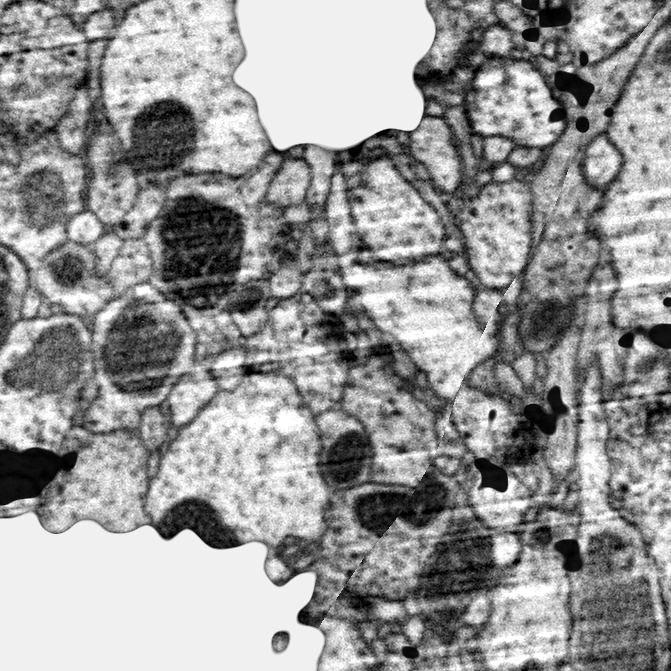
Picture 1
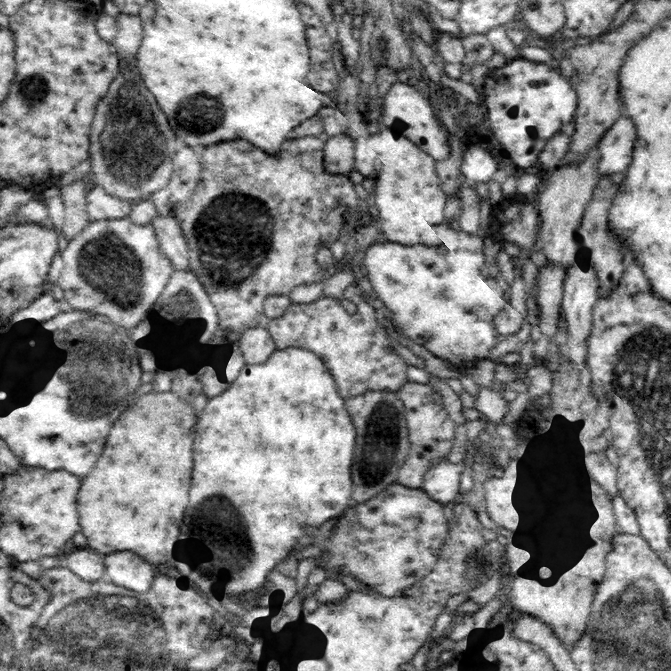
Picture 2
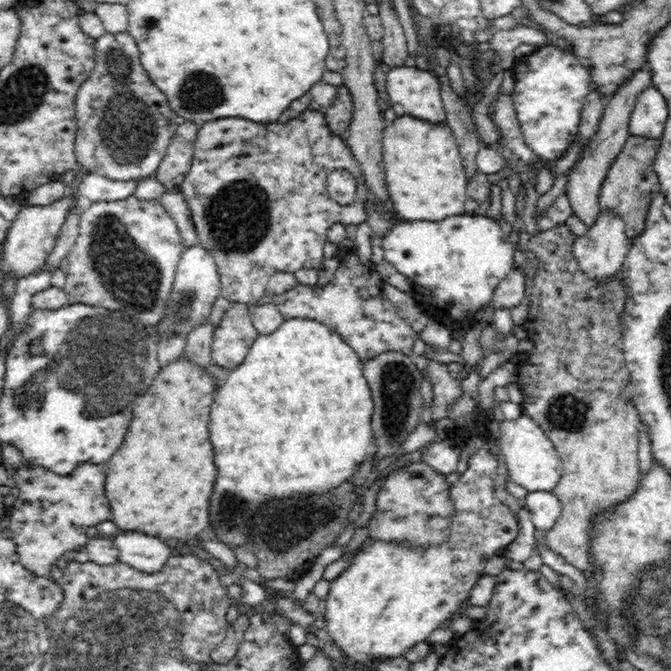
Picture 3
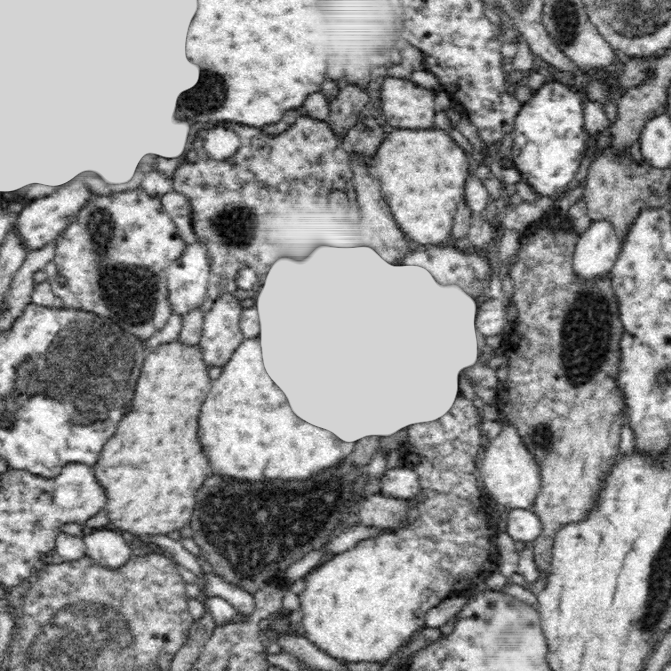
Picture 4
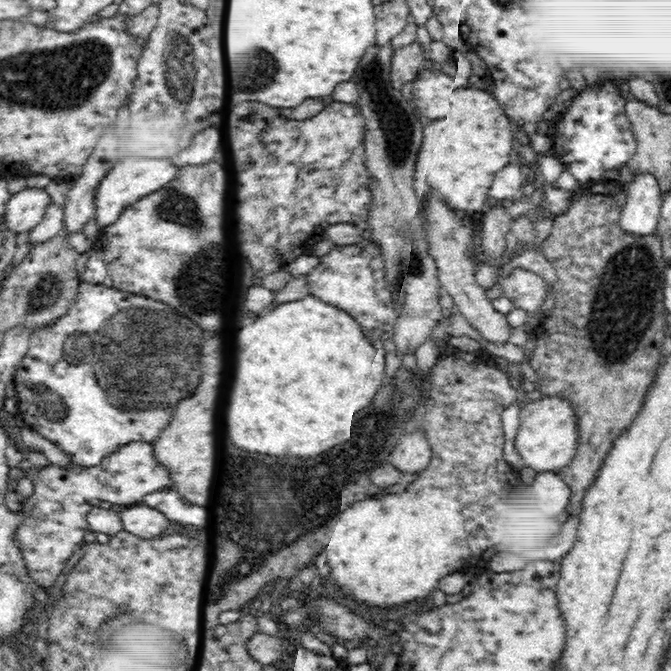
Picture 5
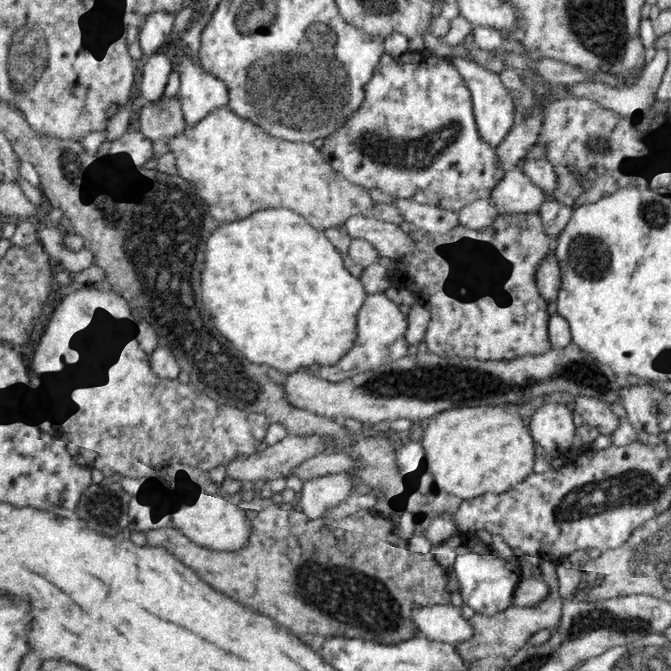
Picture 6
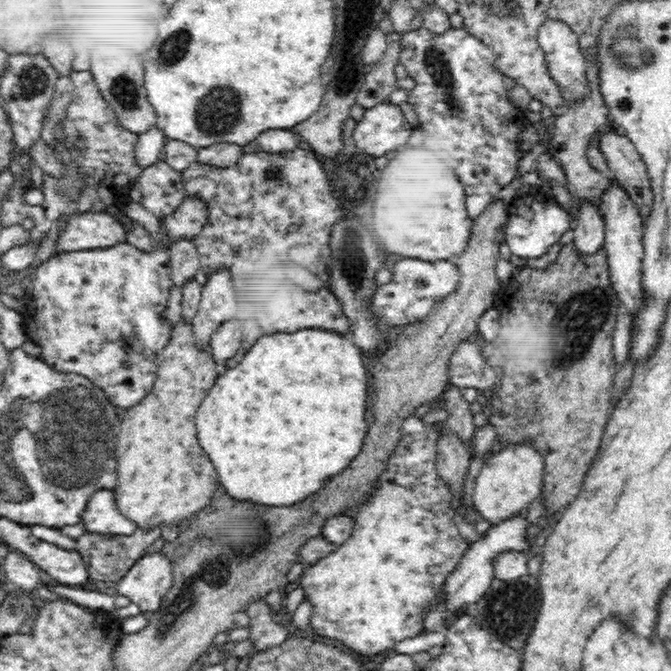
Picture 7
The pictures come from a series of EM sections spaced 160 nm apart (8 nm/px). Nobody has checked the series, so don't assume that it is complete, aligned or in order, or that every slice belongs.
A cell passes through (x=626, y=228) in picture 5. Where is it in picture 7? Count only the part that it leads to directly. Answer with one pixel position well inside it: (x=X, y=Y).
(x=589, y=235)

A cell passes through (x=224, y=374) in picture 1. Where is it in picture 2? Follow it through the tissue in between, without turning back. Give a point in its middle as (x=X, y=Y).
(x=256, y=345)

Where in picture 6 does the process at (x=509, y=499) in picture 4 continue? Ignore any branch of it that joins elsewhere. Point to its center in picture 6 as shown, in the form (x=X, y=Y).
(x=206, y=515)

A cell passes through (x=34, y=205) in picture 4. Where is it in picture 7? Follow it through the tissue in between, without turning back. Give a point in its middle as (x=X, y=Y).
(x=90, y=231)

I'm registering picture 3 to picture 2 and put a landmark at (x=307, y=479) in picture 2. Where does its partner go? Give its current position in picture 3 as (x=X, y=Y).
(x=320, y=457)

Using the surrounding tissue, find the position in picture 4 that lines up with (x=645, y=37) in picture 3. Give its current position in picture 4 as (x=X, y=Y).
(x=645, y=70)

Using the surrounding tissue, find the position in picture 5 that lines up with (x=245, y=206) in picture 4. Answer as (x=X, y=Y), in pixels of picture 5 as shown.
(x=263, y=192)

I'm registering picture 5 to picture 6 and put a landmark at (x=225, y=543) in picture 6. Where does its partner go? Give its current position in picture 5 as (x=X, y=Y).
(x=582, y=410)

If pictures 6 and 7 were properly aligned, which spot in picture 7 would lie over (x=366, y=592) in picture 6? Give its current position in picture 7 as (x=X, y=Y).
(x=560, y=338)

